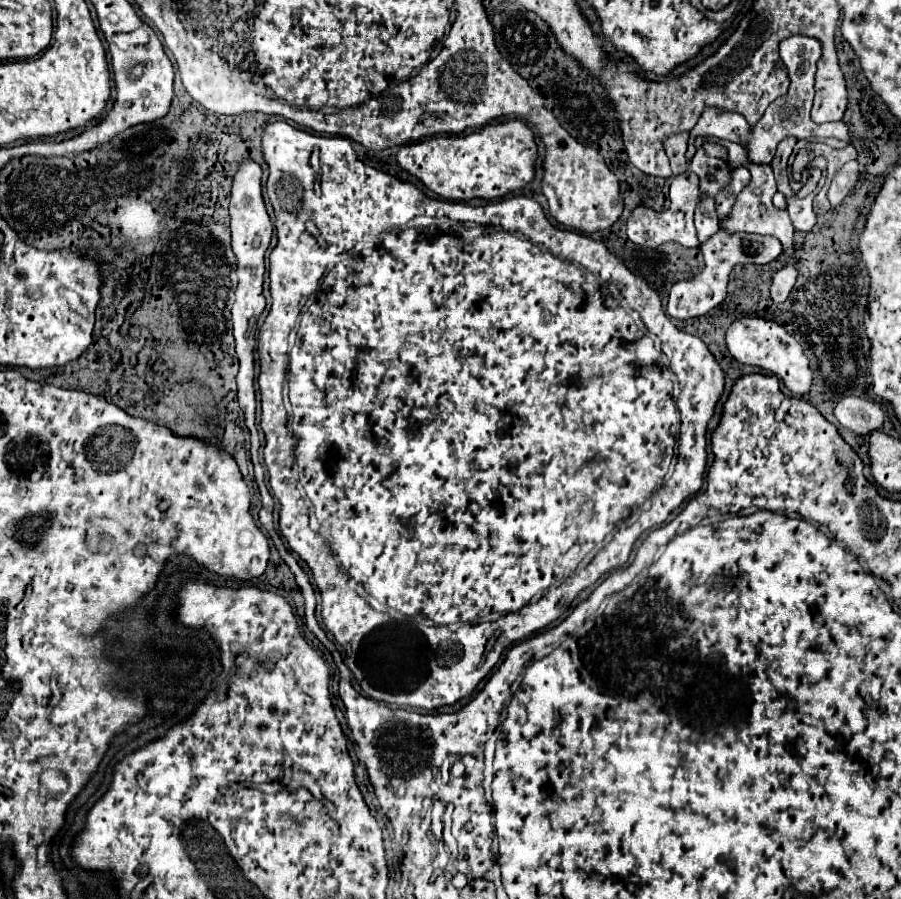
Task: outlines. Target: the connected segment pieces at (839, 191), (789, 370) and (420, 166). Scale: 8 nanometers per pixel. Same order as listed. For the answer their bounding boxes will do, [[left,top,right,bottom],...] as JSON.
[[829,161,859,207],[725,317,813,395],[397,119,537,201]]

